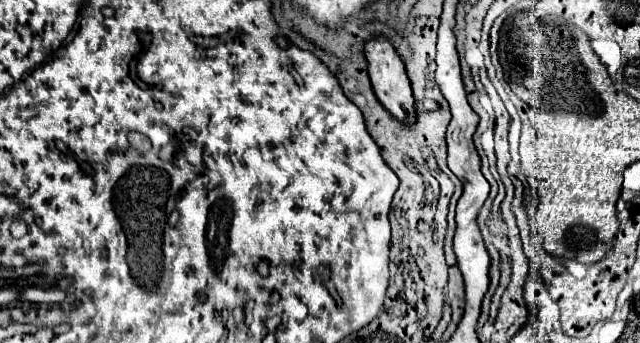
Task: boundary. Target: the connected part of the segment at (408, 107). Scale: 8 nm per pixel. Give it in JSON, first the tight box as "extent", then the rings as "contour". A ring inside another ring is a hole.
{"extent":[365,38,417,126],"contour":[[[373,38],[365,44],[365,58],[369,62],[369,78],[373,92],[377,100],[391,112],[395,120],[399,120],[403,126],[413,126],[417,122],[417,106],[411,90],[411,82],[405,74],[405,66],[399,58],[399,54],[393,50],[387,38]]]}

